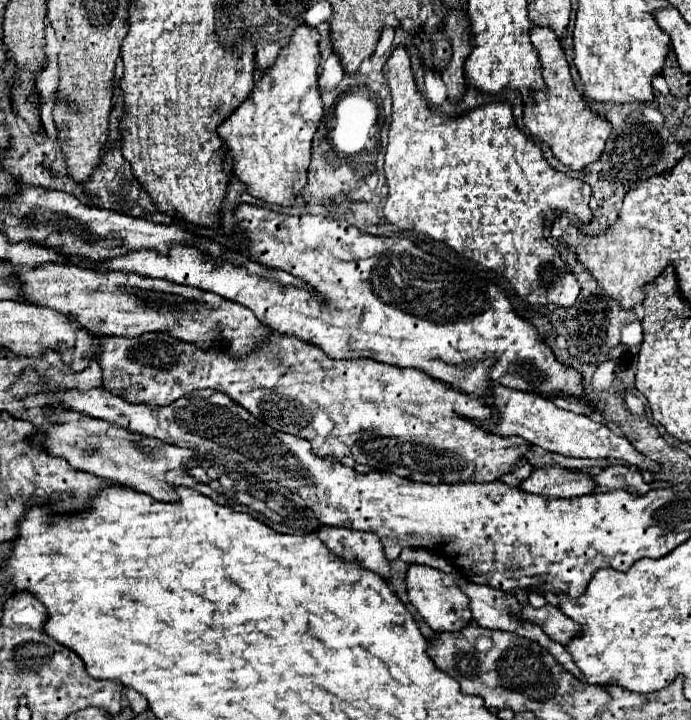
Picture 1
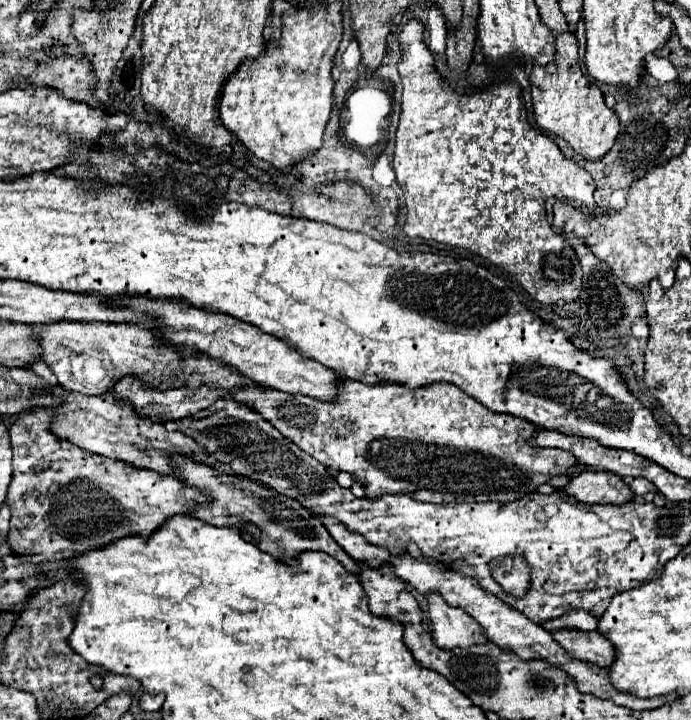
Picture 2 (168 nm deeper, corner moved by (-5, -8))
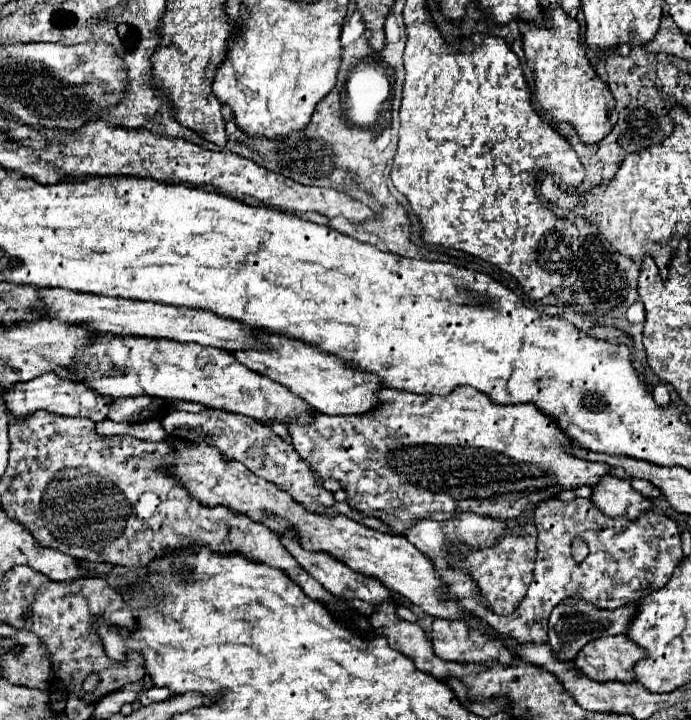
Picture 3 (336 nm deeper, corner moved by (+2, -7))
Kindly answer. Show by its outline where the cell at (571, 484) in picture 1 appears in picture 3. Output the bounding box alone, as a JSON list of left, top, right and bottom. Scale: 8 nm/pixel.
[590,475,650,519]

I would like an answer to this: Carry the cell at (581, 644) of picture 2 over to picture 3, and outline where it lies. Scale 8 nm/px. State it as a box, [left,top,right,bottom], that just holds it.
[574,635,644,683]

